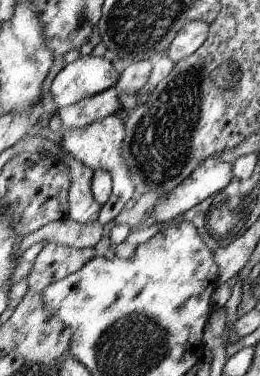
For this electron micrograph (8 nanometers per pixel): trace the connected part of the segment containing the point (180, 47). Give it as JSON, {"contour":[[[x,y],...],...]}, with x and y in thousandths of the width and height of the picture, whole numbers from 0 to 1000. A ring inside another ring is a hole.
{"contour":[[[735,59],[700,80],[696,88],[673,101],[650,133],[638,133],[642,149],[669,170],[692,165],[700,157],[738,149],[769,125],[788,101],[796,98],[796,80],[804,64],[788,59]]]}

